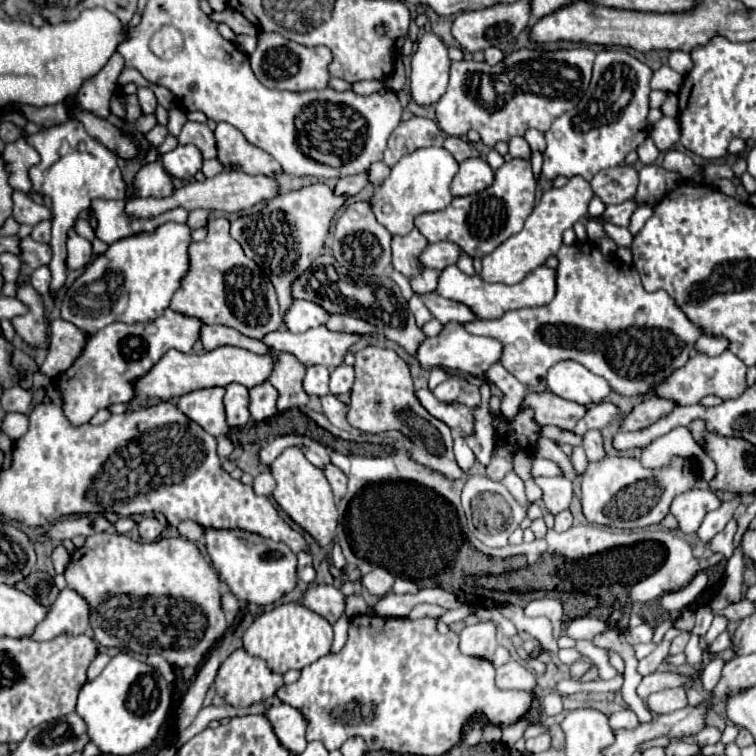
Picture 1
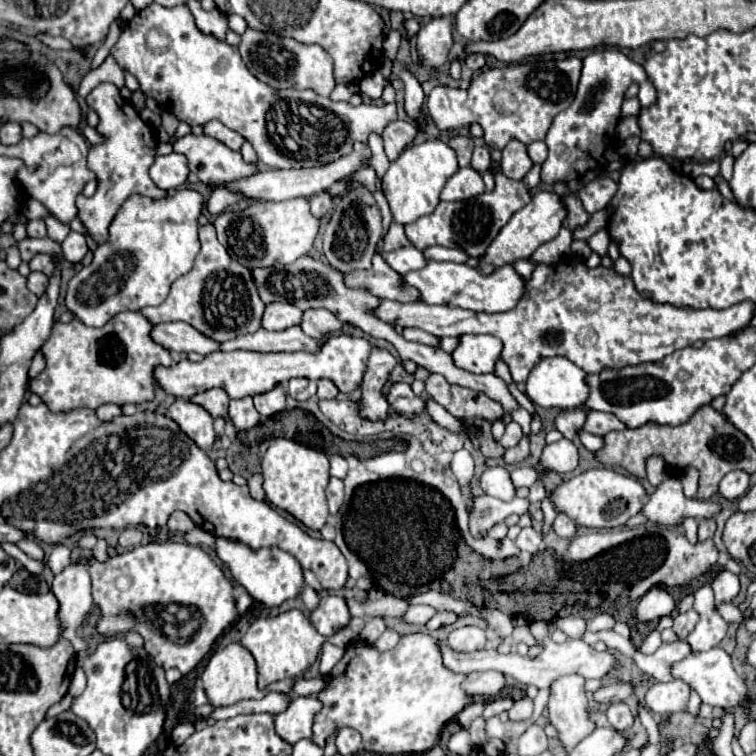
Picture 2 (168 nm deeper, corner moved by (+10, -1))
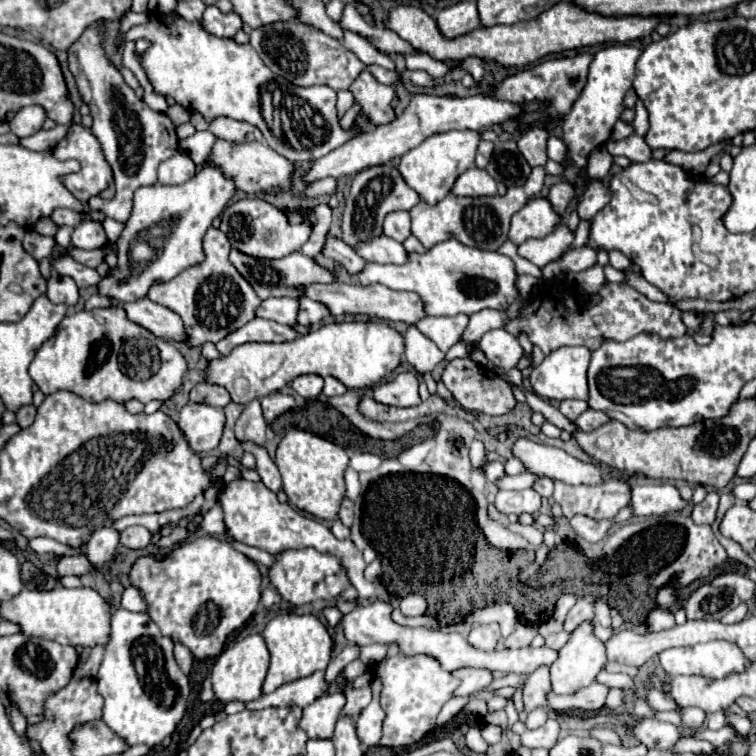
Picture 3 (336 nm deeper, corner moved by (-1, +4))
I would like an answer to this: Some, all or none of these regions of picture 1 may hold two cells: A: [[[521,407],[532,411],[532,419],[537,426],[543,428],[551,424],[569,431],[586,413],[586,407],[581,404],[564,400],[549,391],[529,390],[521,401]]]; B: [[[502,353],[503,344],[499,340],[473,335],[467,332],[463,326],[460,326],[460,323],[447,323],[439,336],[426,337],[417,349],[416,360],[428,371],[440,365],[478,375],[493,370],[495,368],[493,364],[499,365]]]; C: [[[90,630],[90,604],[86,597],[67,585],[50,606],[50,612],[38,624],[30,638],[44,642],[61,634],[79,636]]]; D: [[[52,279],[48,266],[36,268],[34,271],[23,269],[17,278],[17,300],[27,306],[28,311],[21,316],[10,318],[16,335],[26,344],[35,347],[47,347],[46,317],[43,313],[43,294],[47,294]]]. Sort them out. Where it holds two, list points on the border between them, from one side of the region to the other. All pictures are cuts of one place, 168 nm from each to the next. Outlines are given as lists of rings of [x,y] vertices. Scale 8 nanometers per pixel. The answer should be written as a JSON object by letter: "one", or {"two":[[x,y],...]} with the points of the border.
{"A":"one","B":"one","C":"one","D":{"two":[[29,271],[30,283],[42,295]]}}

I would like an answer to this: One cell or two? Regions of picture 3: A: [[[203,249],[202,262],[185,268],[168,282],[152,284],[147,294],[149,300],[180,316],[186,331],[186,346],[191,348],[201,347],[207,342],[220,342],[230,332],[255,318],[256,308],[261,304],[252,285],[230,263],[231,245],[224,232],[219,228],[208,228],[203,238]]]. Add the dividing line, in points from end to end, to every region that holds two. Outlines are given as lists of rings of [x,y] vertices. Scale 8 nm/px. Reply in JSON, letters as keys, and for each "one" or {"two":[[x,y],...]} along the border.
{"A":"one"}

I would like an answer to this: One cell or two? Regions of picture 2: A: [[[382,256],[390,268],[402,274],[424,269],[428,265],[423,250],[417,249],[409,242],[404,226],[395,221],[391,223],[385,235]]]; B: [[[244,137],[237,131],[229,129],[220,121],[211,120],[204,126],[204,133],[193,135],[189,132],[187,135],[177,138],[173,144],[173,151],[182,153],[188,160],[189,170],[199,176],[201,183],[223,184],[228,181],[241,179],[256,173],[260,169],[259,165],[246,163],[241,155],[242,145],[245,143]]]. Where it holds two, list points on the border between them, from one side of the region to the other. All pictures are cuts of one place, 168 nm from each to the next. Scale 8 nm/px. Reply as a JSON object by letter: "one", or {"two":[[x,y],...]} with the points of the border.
{"A":{"two":[[411,244],[388,251],[383,250]]},"B":{"two":[[203,134],[216,138],[232,150],[240,153]]}}

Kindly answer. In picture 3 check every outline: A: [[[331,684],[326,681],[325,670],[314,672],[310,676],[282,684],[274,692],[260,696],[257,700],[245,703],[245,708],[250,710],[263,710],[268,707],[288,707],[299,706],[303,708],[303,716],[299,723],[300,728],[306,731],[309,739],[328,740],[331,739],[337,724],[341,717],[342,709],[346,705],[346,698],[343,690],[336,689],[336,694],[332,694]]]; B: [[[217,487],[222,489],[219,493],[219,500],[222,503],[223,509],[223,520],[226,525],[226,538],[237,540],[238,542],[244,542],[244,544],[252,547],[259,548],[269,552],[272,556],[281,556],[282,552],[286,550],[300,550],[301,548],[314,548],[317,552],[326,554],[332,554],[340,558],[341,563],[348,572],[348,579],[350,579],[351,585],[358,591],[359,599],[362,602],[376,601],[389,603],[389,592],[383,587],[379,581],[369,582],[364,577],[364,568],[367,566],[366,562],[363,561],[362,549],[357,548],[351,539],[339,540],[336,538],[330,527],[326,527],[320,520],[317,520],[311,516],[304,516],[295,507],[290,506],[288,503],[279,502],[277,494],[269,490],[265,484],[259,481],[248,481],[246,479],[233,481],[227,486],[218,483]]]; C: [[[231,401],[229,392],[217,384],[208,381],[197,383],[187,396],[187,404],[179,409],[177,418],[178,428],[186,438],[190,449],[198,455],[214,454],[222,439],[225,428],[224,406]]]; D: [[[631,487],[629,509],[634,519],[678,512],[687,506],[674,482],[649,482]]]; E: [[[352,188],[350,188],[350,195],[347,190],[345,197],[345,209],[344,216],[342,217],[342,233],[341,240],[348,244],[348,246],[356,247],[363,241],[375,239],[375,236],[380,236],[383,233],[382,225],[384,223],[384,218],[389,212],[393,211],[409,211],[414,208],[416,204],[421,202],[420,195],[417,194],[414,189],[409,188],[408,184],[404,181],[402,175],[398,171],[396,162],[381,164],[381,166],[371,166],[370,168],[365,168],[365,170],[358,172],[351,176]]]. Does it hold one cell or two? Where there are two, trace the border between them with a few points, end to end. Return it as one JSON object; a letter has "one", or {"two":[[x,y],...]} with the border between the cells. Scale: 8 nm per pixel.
{"A":{"two":[[330,691],[327,691],[303,708]]},"B":"one","C":{"two":[[187,400],[207,403],[222,408]]},"D":"one","E":"one"}

